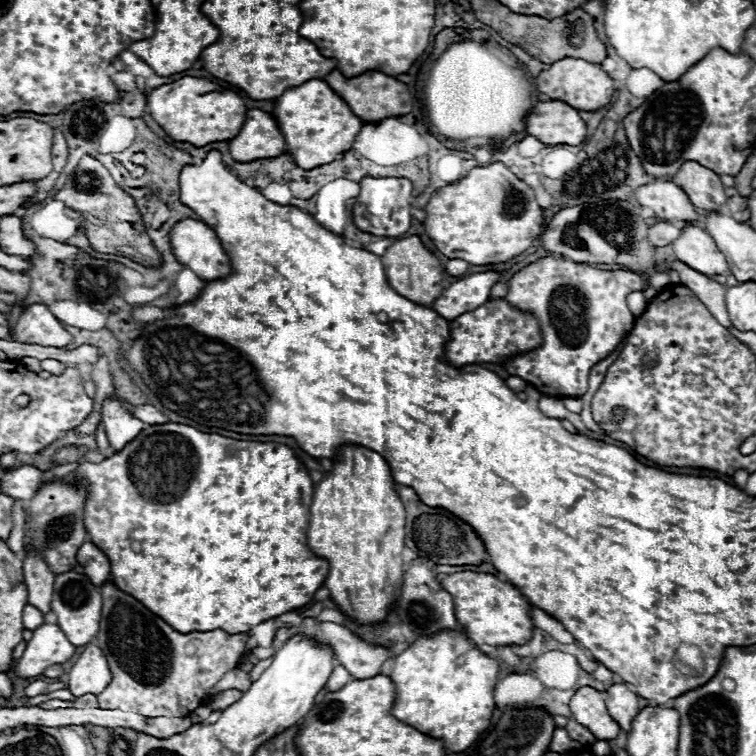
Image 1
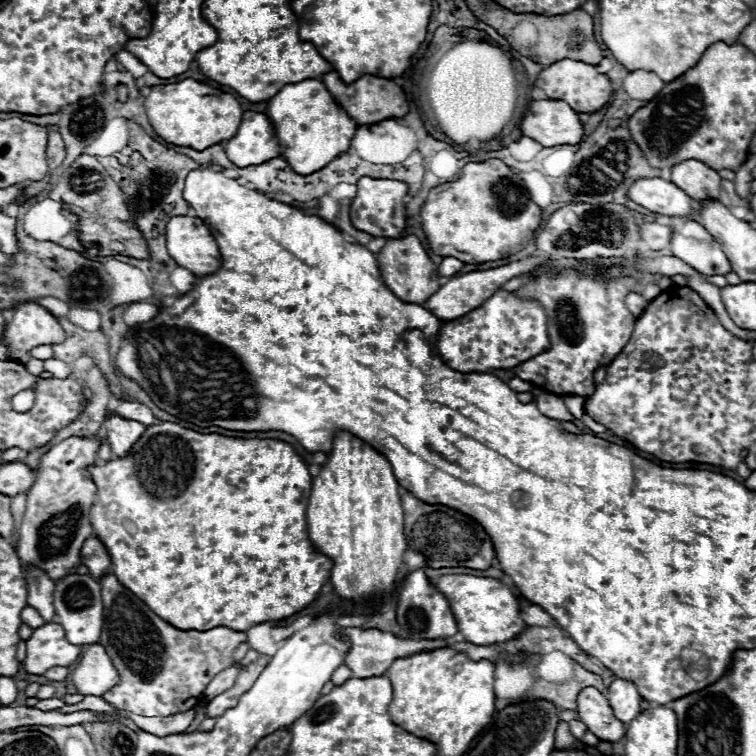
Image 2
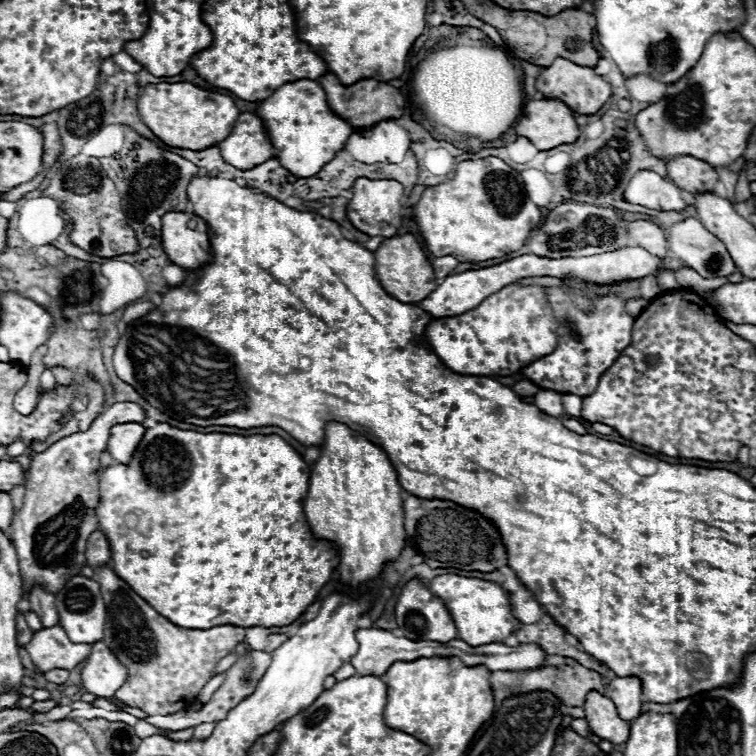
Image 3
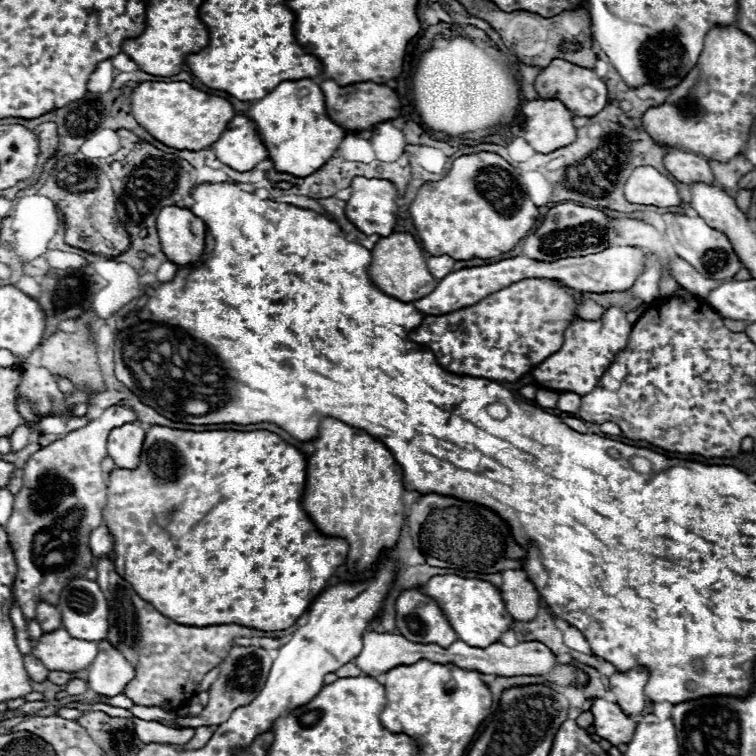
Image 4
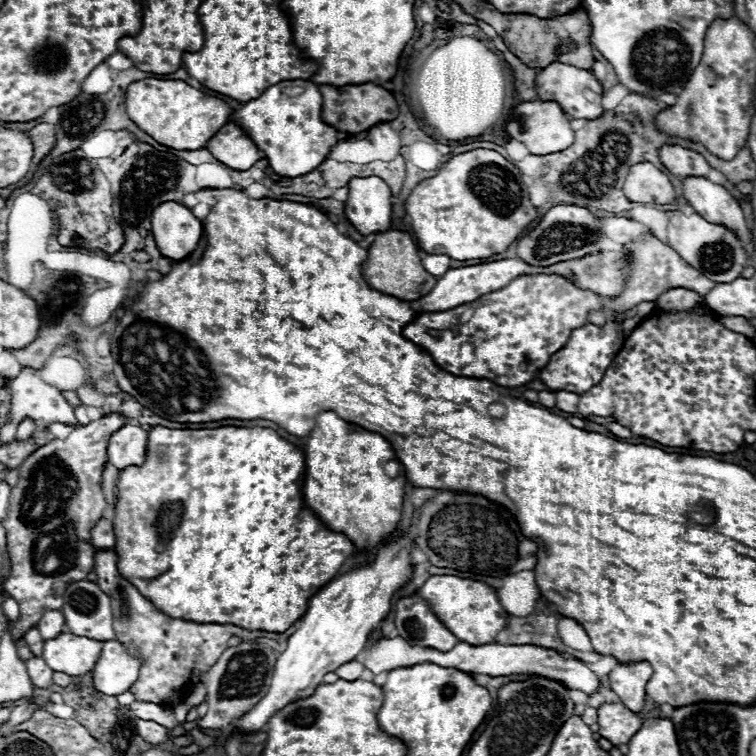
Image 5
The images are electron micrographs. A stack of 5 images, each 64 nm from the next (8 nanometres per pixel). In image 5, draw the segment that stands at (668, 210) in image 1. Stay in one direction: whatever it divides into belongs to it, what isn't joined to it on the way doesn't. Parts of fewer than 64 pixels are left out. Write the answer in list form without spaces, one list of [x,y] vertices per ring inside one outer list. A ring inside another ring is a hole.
[[[638,162],[630,166],[624,180],[624,194],[630,202],[642,204],[672,204],[674,186],[668,176],[650,162]]]

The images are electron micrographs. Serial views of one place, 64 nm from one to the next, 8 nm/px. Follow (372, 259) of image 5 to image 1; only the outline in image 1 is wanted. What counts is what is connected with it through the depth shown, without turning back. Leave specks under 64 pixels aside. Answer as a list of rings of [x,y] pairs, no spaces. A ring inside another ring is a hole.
[[[410,236],[410,238],[400,238],[396,242],[392,242],[386,252],[380,256],[382,266],[384,266],[384,274],[388,284],[406,300],[414,302],[414,304],[422,304],[428,306],[432,304],[444,290],[444,266],[440,264],[440,260],[426,250],[426,246],[422,244],[422,240],[418,236]]]

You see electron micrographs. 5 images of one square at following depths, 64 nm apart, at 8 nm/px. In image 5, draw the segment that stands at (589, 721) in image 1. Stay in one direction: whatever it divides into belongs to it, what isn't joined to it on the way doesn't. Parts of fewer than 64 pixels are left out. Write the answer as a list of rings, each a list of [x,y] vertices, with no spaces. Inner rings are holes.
[[[602,704],[598,708],[598,732],[614,746],[628,744],[640,726],[642,718],[636,712],[630,712],[624,704]]]

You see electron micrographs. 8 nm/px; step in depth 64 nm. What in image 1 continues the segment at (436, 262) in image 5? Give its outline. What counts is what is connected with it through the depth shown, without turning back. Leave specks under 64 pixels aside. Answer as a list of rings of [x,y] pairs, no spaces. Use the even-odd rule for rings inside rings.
[[[448,260],[446,264],[444,264],[444,270],[446,270],[446,274],[450,274],[450,276],[462,276],[466,270],[468,270],[468,262],[464,262],[464,260]]]

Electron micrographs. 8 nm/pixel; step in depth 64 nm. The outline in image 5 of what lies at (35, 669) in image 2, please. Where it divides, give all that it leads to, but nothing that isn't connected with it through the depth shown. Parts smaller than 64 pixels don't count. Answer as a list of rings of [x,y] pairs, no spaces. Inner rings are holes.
[[[62,632],[58,638],[44,642],[42,658],[54,672],[64,672],[68,676],[84,676],[98,662],[102,644],[104,642],[100,640]]]

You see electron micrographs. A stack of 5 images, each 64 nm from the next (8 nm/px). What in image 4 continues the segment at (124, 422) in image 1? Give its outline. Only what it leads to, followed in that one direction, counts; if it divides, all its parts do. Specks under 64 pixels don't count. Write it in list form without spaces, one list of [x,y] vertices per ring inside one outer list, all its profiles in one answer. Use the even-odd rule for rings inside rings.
[[[124,424],[108,436],[108,456],[118,468],[136,468],[140,464],[146,430],[140,424]]]

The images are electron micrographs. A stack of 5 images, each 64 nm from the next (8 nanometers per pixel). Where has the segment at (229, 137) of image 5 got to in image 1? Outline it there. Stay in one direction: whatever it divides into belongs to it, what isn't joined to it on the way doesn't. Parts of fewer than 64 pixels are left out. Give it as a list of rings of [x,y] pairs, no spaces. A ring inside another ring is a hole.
[[[248,110],[242,130],[230,142],[230,156],[236,162],[254,162],[260,158],[280,156],[286,150],[284,136],[272,114]]]

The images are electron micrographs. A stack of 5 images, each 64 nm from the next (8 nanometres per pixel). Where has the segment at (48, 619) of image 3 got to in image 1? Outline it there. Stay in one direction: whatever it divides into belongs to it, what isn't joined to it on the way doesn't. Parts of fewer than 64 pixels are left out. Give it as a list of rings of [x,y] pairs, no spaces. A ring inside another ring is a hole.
[[[36,552],[26,554],[22,568],[24,568],[24,582],[28,586],[28,604],[36,606],[46,616],[50,612],[54,574],[48,570],[46,562]]]

